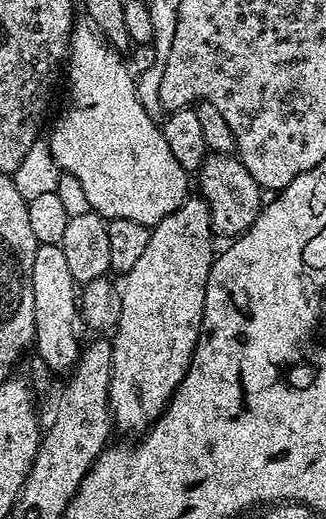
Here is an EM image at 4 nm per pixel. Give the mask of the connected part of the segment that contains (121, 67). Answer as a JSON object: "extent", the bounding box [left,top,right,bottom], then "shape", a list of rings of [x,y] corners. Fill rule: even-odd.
{"extent":[49,21,189,228],"shape":[[[83,21],[72,30],[71,46],[67,53],[67,62],[65,64],[65,79],[67,75],[67,108],[63,111],[63,116],[55,123],[55,128],[51,131],[51,139],[49,138],[49,146],[55,160],[59,162],[60,172],[67,172],[77,177],[81,181],[81,186],[85,189],[85,194],[89,199],[91,210],[103,216],[104,219],[110,221],[113,219],[128,219],[129,221],[137,221],[144,223],[147,227],[154,228],[155,224],[162,221],[166,215],[173,213],[183,204],[184,199],[188,198],[187,179],[189,172],[181,165],[177,165],[177,157],[173,157],[173,152],[169,150],[169,144],[163,136],[163,128],[158,122],[150,119],[149,114],[142,108],[141,101],[138,100],[136,85],[136,76],[133,74],[132,68],[128,66],[118,50],[107,42],[106,38],[100,32],[96,31],[90,22]]]}

